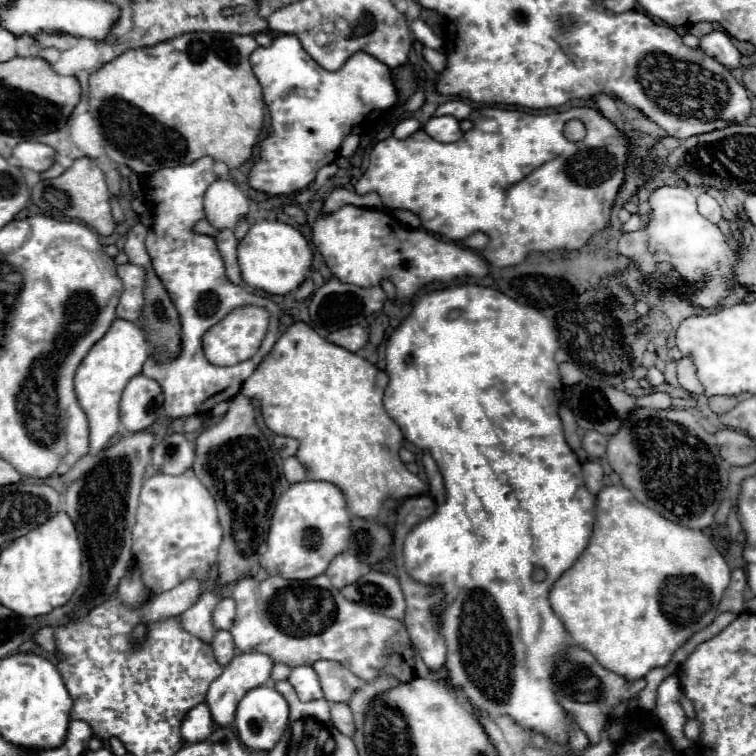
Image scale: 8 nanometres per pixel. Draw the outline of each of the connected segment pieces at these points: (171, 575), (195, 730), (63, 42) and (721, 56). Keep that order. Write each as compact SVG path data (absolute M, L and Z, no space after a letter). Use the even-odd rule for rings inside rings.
M192 470L180 476L156 474L142 484L132 536L134 562L142 568L144 584L152 594L166 592L186 578L202 582L210 566L216 564L222 542L214 498Z
M198 704L186 714L180 732L184 742L202 742L206 740L206 736L210 736L210 732L214 732L214 728L216 724L210 716L210 710L206 708L206 704Z
M38 34L36 40L38 40L42 46L54 46L54 48L58 48L58 50L68 50L68 48L72 48L72 46L78 42L78 38L74 38L74 36L64 36L64 34Z
M712 32L708 36L702 38L702 44L700 48L712 56L714 60L718 60L720 64L724 64L726 68L734 70L734 68L740 68L740 58L742 54L738 52L738 48L732 44L732 38L726 34L726 32Z

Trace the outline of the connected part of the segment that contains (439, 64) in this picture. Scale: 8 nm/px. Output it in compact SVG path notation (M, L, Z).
M424 48L424 50L422 50L422 56L424 56L424 60L432 66L434 72L440 74L442 68L446 68L446 56L444 56L444 52L432 50L432 48Z

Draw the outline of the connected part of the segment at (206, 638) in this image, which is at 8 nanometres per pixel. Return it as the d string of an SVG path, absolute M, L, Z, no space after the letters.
M208 590L200 596L200 600L188 608L182 616L180 616L180 624L184 630L188 630L190 634L194 634L196 638L200 638L206 644L212 644L216 628L212 624L212 610L216 608L216 604L220 602L220 594L218 590Z

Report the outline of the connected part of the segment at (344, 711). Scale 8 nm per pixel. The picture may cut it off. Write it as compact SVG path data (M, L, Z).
M330 704L330 714L332 714L332 724L346 736L352 736L356 726L354 726L354 718L352 712L348 708L348 704Z

